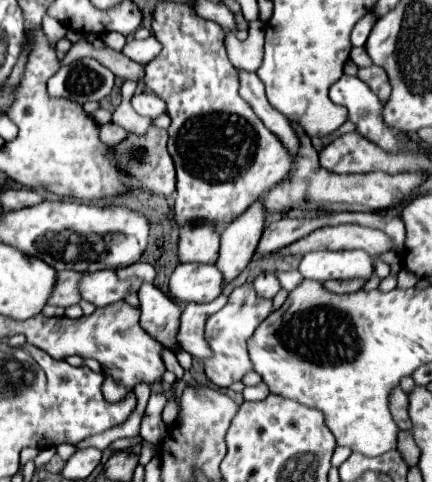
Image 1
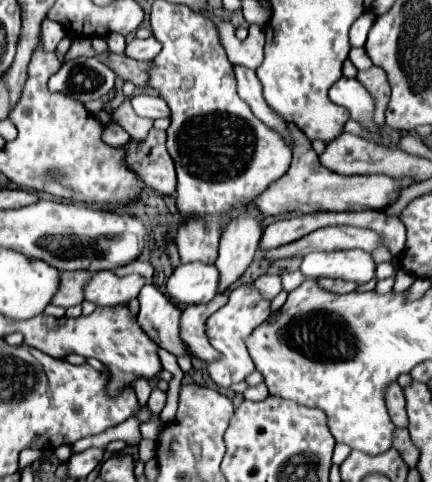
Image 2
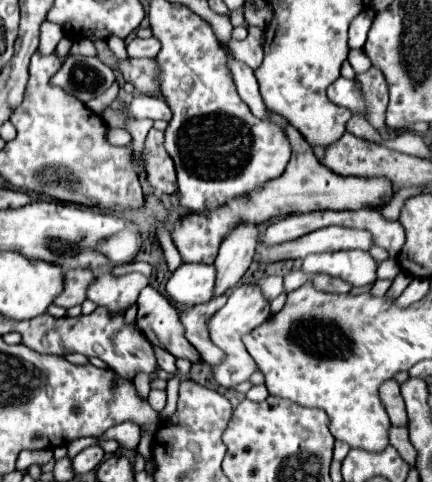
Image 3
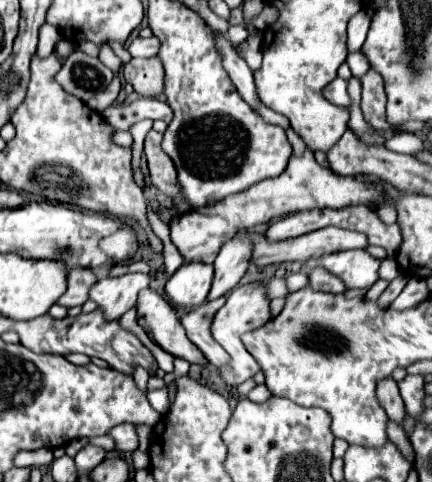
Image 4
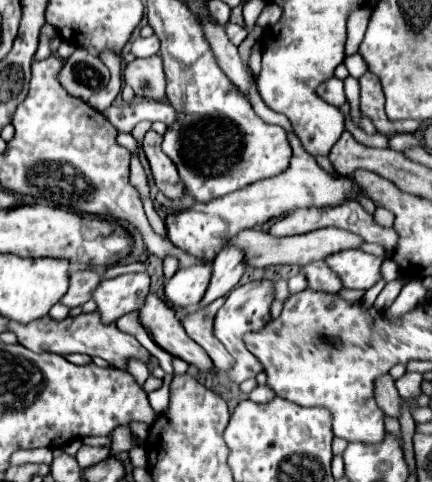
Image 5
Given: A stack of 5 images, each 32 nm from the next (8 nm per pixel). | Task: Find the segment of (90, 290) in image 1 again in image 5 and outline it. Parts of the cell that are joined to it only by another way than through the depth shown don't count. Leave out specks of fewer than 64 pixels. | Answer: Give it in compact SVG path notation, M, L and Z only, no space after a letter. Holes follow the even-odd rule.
M122 274L110 280L102 280L94 292L94 302L104 324L116 322L120 316L140 310L144 298L150 290L150 276L140 274Z

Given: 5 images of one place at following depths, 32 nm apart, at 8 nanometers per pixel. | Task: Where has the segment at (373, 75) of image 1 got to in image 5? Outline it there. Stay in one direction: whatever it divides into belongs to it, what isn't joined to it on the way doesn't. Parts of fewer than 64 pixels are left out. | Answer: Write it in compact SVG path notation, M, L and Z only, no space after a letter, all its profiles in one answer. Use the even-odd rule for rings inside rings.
M366 72L360 76L360 110L364 116L368 116L376 130L384 136L394 134L394 120L388 120L385 112L385 98L380 80L372 76L372 72Z

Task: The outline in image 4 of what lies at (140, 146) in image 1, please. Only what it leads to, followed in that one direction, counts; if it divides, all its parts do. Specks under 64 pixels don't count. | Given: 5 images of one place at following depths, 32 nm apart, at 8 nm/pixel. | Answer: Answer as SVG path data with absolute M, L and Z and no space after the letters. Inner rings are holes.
M150 130L146 134L146 144L144 144L144 154L148 158L148 166L150 166L150 176L152 176L152 184L166 196L176 198L180 194L180 184L176 178L176 168L170 160L168 154L164 154L162 150L162 134L156 130Z

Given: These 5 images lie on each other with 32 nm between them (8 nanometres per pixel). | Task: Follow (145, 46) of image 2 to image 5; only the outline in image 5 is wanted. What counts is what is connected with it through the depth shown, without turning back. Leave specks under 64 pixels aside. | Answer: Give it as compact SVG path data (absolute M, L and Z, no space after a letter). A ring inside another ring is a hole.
M152 34L152 36L148 36L148 38L136 38L134 42L132 42L132 54L134 56L138 56L138 58L148 58L148 56L154 56L154 54L158 54L158 50L160 50L160 40L158 40L158 36L156 34Z

